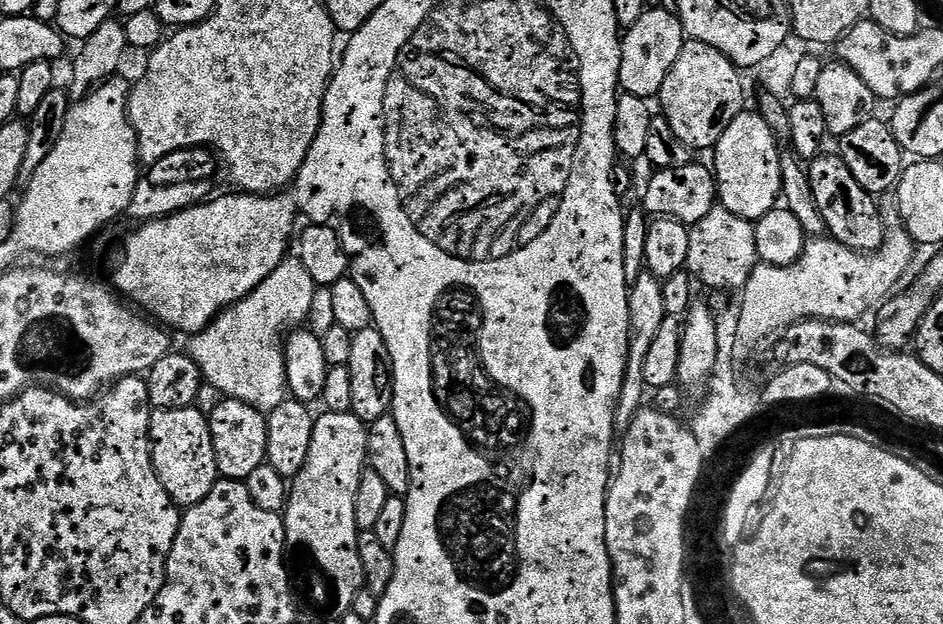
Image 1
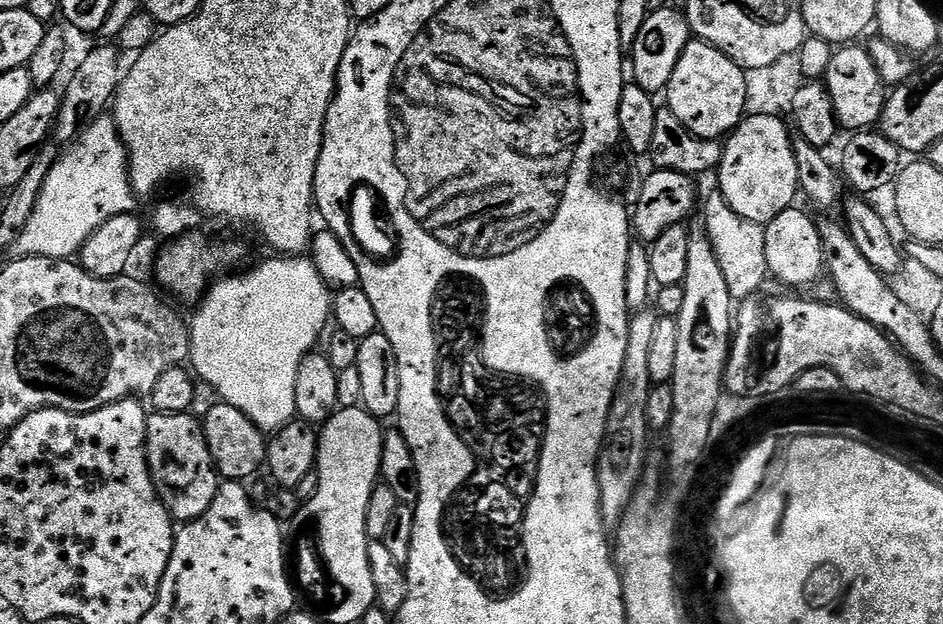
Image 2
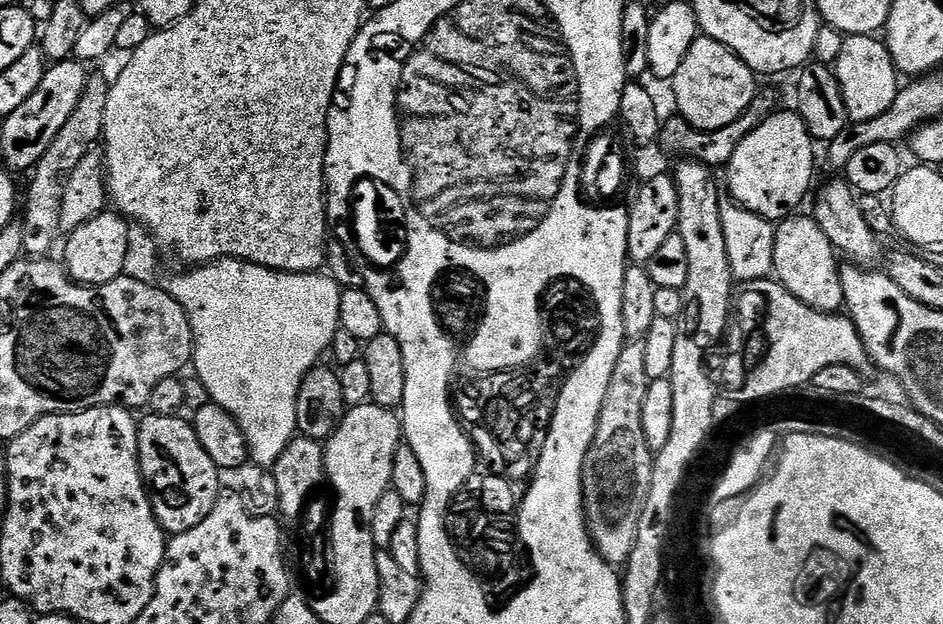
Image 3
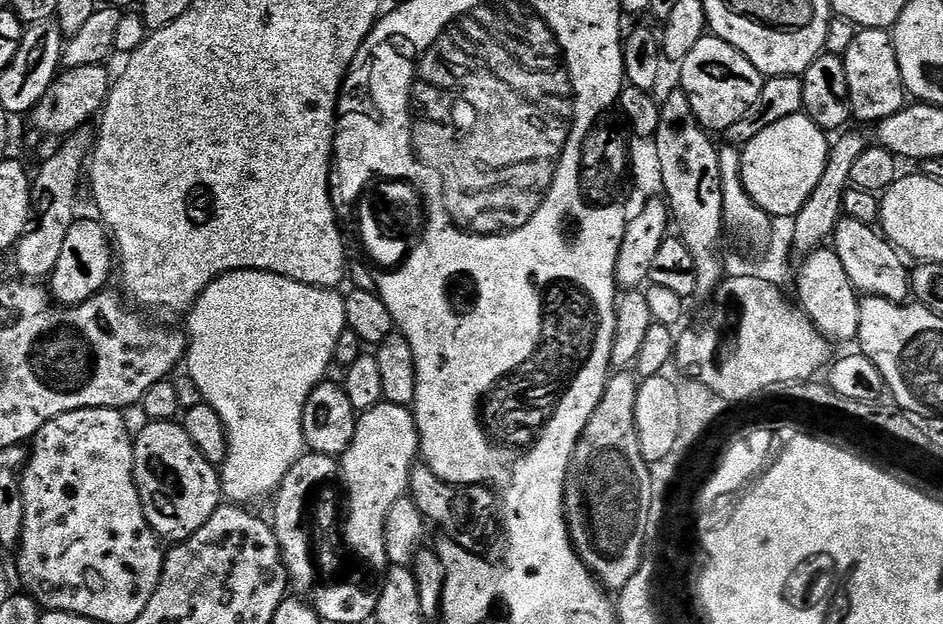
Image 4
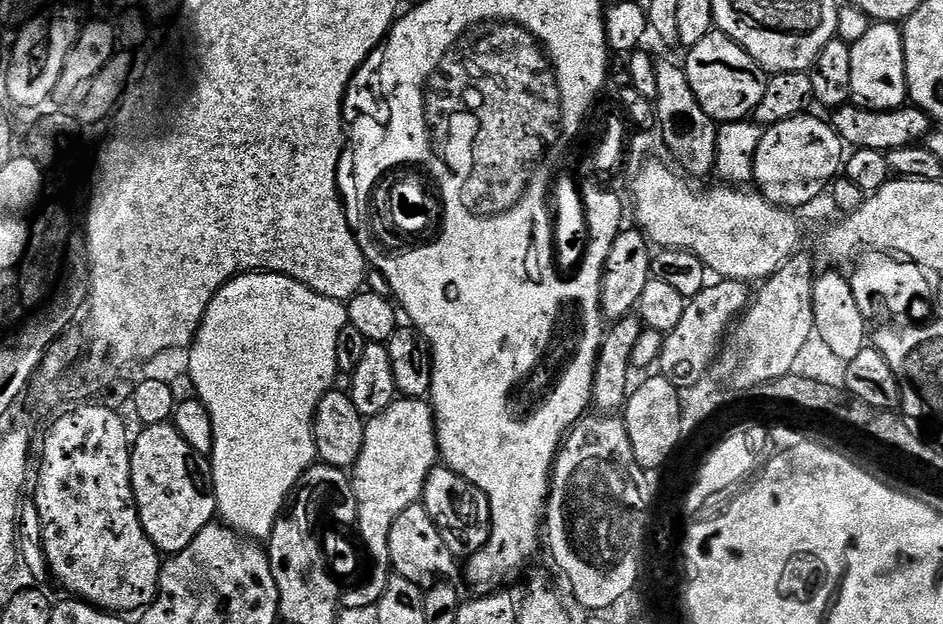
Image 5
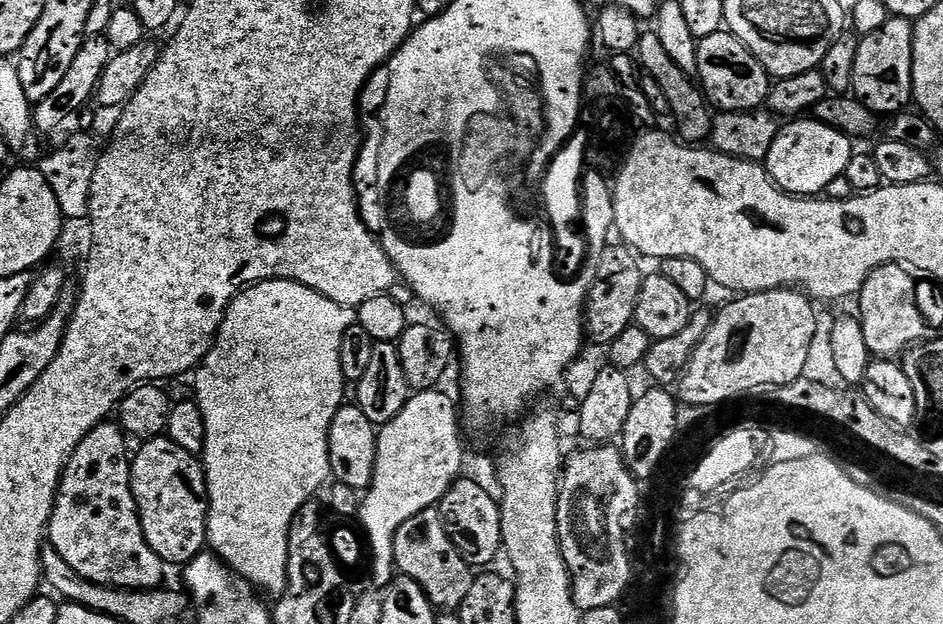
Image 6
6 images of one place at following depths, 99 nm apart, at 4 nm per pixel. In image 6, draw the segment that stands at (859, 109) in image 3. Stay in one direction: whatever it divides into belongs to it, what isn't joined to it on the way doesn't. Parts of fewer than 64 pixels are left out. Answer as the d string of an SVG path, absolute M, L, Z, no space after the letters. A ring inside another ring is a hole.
M890 18L882 30L874 30L874 34L863 37L858 46L858 58L854 58L854 78L851 95L862 102L871 112L883 114L903 113L913 103L912 99L912 67L914 66L914 34L913 21Z

